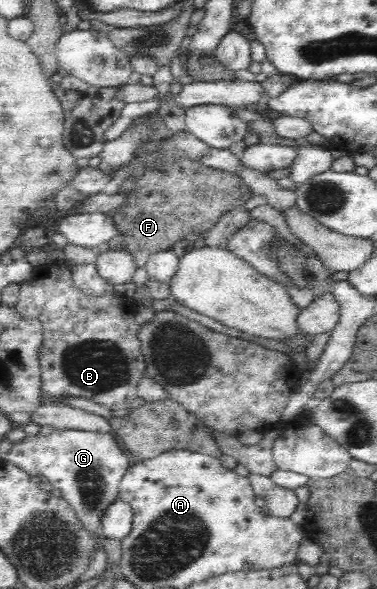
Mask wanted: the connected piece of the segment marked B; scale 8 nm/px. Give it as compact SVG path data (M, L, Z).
M64 261L42 264L30 280L19 282L16 311L37 317L43 325L40 352L43 391L48 395L82 397L113 409L128 409L138 397L137 387L146 377L139 348L136 303L118 293L90 297L74 285L72 270Z

